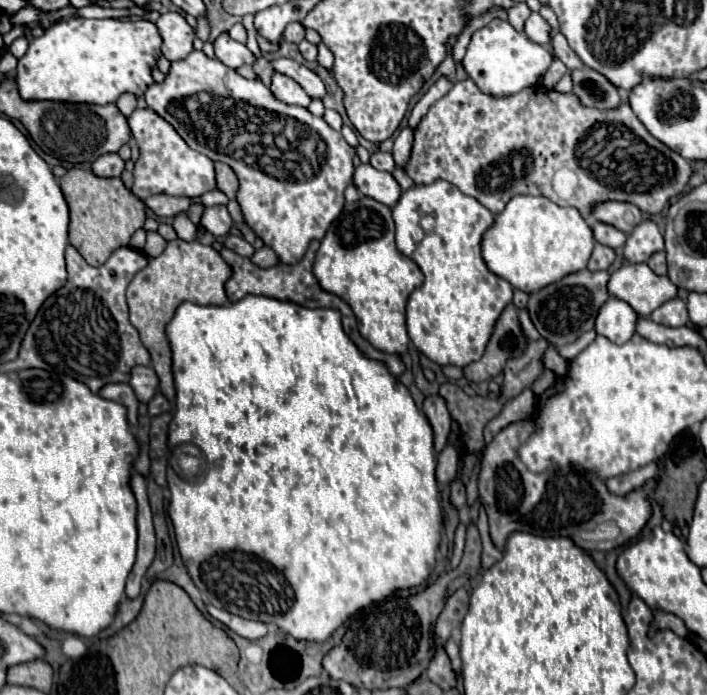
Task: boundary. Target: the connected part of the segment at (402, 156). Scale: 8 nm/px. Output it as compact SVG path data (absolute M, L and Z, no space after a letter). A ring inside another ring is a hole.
M410 126L402 128L402 132L398 134L398 138L394 140L394 148L392 148L392 154L394 154L394 160L396 160L396 166L398 168L404 168L406 160L410 158L410 150L412 150L412 140L414 140L414 130Z

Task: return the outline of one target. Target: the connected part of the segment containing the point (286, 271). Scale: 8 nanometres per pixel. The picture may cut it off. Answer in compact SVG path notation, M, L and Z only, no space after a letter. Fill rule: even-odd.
M314 240L314 242L310 244L306 256L304 256L298 264L294 264L294 266L288 266L288 264L276 264L276 266L266 268L266 270L254 266L254 264L250 262L250 258L244 258L244 256L236 254L234 250L230 250L230 248L224 246L224 248L220 250L220 256L222 256L222 258L226 260L226 264L230 264L230 268L232 268L232 276L230 276L230 280L226 282L226 296L228 296L228 300L230 300L230 302L236 302L236 300L240 300L240 298L244 298L246 294L256 294L256 296L268 296L268 298L276 298L276 300L288 300L288 302L294 302L294 304L300 304L300 306L306 306L306 308L318 308L318 306L320 306L320 308L336 308L336 310L342 314L344 332L346 332L348 338L356 344L356 348L358 348L366 358L384 362L386 368L388 368L394 376L400 376L400 374L404 372L404 364L402 364L400 356L384 354L384 352L372 348L372 346L358 334L356 318L354 318L354 312L350 310L350 306L348 306L346 302L342 302L338 296L320 290L318 280L316 280L316 276L314 276L314 272L312 272L314 254L316 254L318 246L320 246L320 242Z

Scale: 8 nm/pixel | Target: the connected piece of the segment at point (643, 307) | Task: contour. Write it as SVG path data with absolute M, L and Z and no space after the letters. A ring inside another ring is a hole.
M624 262L610 274L608 294L630 304L638 316L650 316L658 306L676 298L676 286L668 276L654 274L648 264Z

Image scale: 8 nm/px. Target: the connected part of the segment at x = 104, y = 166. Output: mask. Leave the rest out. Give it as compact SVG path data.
M104 154L92 164L92 172L100 178L120 176L124 170L124 160L118 154Z

